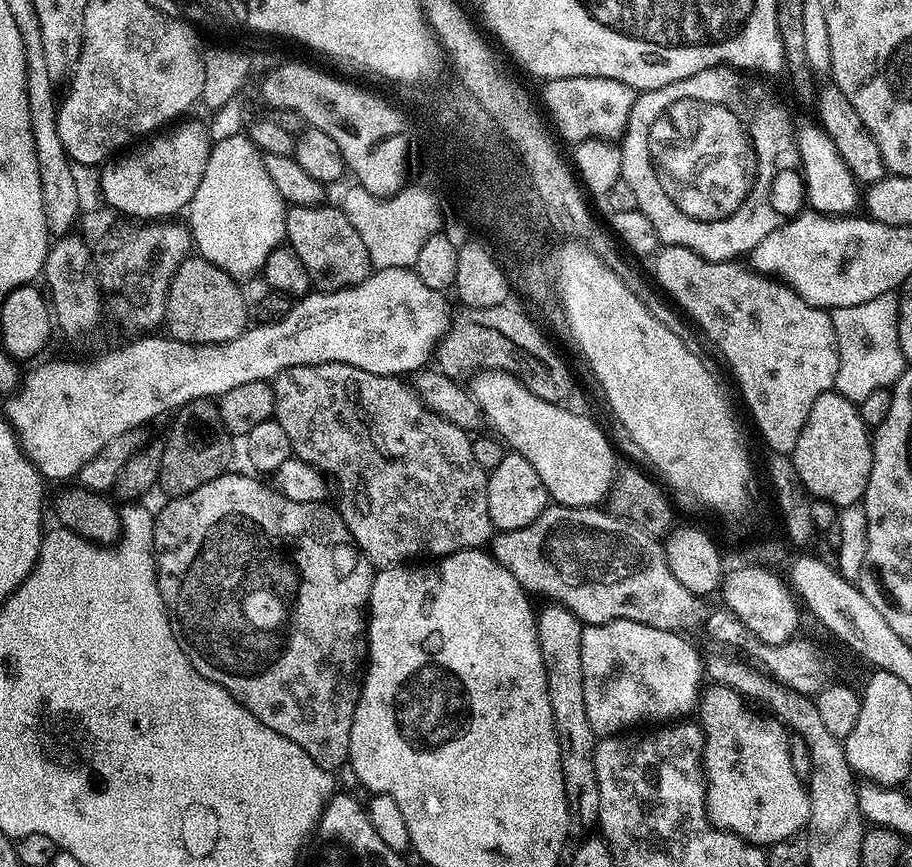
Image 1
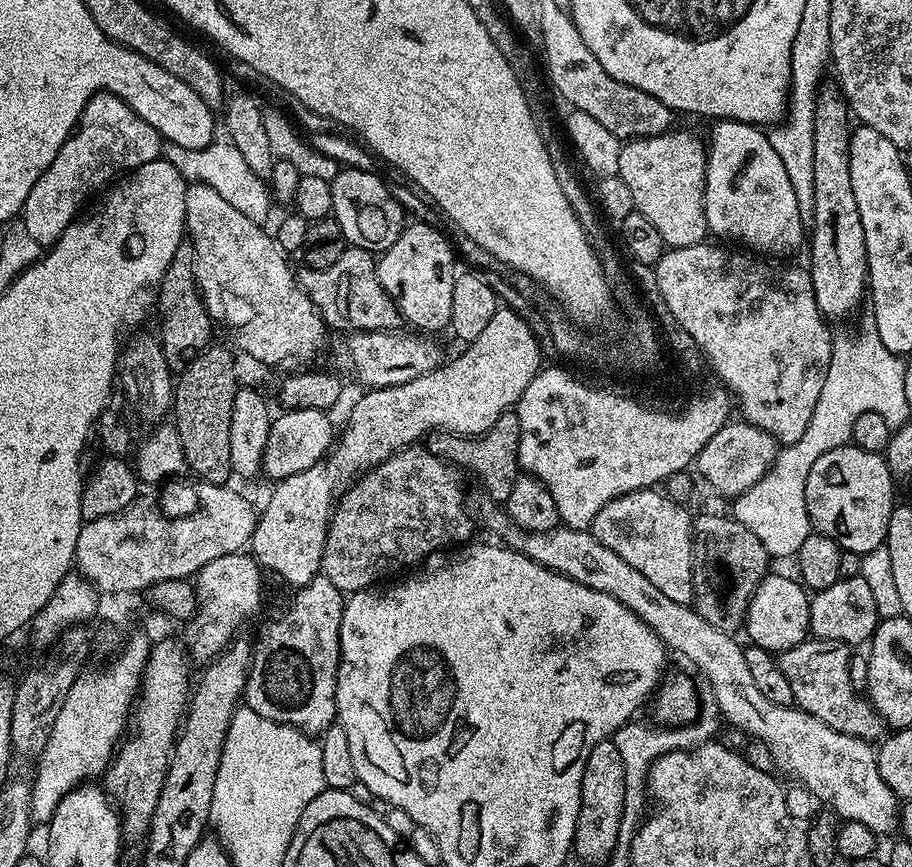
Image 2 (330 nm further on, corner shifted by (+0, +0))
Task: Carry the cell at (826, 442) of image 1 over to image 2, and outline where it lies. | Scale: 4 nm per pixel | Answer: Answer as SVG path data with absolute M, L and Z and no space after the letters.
M849 442L822 454L818 462L810 466L810 474L806 478L806 510L809 525L826 538L830 538L840 549L861 554L873 552L888 538L888 523L894 507L892 483L894 477L888 468L888 461L879 452L867 452L857 444Z

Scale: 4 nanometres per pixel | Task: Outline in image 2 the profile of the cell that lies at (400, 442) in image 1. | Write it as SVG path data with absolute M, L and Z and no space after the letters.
M420 447L402 448L382 463L369 467L355 481L357 484L352 489L349 487L339 497L332 513L332 521L328 523L322 572L341 592L362 592L365 588L379 585L379 580L426 559L439 548L448 548L451 544L460 546L473 539L472 516L464 505L464 488L456 477L457 469L441 459L431 447Z

